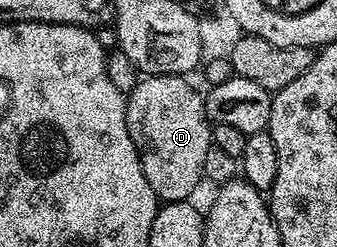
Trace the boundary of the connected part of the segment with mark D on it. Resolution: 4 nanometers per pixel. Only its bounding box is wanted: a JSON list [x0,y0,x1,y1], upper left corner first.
[126,73,213,202]

